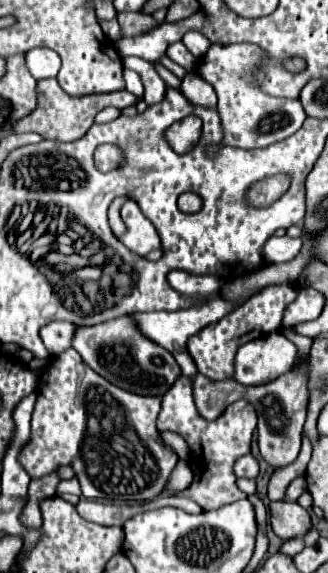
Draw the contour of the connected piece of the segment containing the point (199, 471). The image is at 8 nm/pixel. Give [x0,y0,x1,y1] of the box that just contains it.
[156,376,256,510]

